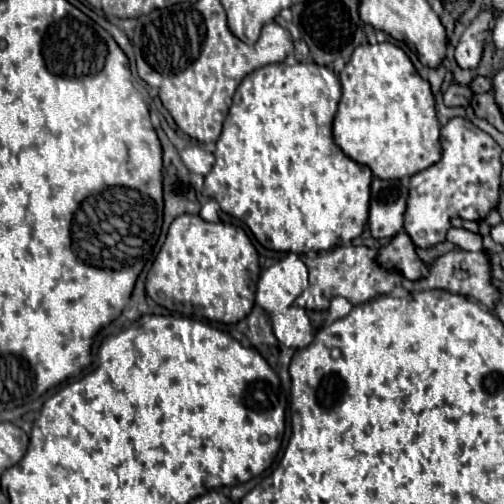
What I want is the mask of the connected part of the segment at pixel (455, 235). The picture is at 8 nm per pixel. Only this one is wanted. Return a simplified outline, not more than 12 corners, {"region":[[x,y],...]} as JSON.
{"region":[[452,227],[446,236],[458,248],[479,251],[482,238]]}

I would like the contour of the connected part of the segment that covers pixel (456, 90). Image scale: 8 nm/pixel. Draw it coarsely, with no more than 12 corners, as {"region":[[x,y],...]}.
{"region":[[450,84],[444,92],[446,106],[466,106],[472,90]]}

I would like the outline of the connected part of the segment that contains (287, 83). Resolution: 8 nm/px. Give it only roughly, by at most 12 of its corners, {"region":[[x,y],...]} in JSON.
{"region":[[250,72],[204,196],[270,250],[350,244],[368,166],[332,138],[340,80]]}

